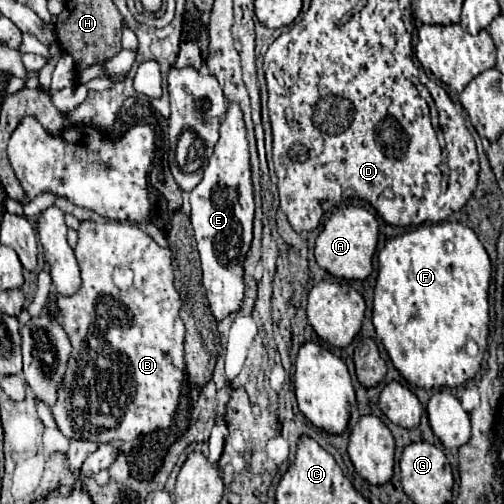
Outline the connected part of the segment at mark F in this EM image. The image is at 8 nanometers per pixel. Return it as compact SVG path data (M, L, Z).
M426 223L414 231L406 231L388 239L378 253L378 277L374 285L374 329L382 339L394 367L402 377L422 389L458 387L472 379L482 359L470 357L464 345L472 339L484 353L488 343L488 285L490 285L490 259L476 233L462 223Z

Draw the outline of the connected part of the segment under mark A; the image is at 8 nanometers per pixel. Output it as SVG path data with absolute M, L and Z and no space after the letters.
M360 205L338 207L330 215L330 219L326 221L324 229L316 239L316 261L322 269L326 269L330 275L338 279L366 279L372 273L372 257L376 251L376 243L378 221L368 209Z

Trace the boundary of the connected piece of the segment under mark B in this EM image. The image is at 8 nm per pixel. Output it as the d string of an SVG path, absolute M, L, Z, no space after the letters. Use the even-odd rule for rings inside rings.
M82 221L78 227L78 243L74 247L80 271L82 271L82 287L76 295L72 297L64 297L64 295L56 295L56 305L60 307L60 317L54 317L54 321L58 321L64 331L68 333L70 341L72 341L72 355L68 361L68 369L66 369L66 377L64 377L64 391L60 391L58 395L58 403L52 407L52 415L58 423L58 429L68 437L68 439L88 439L94 443L116 443L116 441L132 441L136 437L140 437L142 433L152 433L158 429L168 429L174 413L178 409L178 397L180 397L180 389L182 389L182 381L184 381L184 323L178 315L180 311L180 295L174 289L174 269L172 269L172 253L166 247L160 247L148 233L144 233L142 229L134 227L132 223L120 223L120 221L102 221L102 223L94 223L94 221ZM126 267L132 271L132 283L128 287L122 287L116 283L114 273L116 269Z

